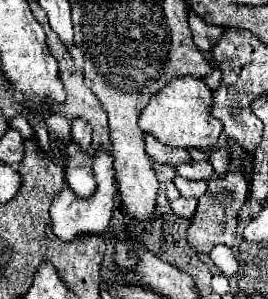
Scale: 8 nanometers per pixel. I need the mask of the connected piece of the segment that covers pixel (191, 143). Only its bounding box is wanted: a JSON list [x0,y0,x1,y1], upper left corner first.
[139,77,221,149]

